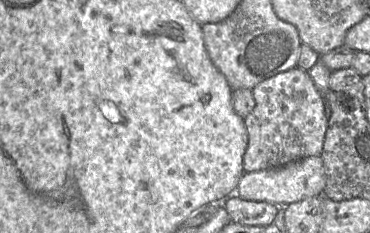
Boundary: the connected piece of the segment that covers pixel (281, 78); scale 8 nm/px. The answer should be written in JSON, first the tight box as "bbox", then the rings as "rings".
{"bbox":[243,66,328,173],"rings":[[[298,66],[276,74],[252,89],[255,107],[244,118],[248,145],[243,156],[246,173],[277,168],[311,156],[321,156],[328,120],[324,102],[309,73]]]}

